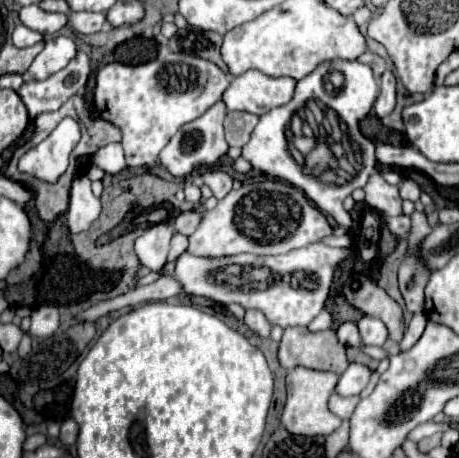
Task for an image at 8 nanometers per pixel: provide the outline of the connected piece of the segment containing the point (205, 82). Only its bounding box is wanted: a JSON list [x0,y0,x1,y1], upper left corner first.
[94,52,230,168]

